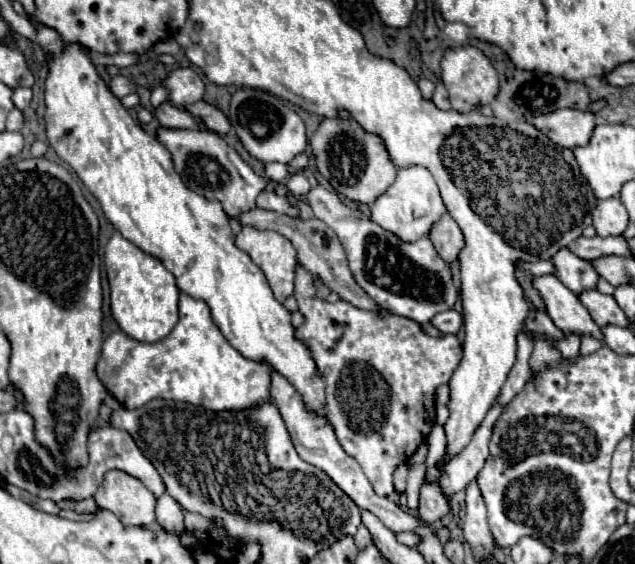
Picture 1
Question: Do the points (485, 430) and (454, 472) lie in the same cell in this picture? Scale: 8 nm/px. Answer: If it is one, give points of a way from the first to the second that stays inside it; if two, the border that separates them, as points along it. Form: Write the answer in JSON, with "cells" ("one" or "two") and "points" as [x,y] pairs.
{"cells":"one","points":[[470,451]]}

